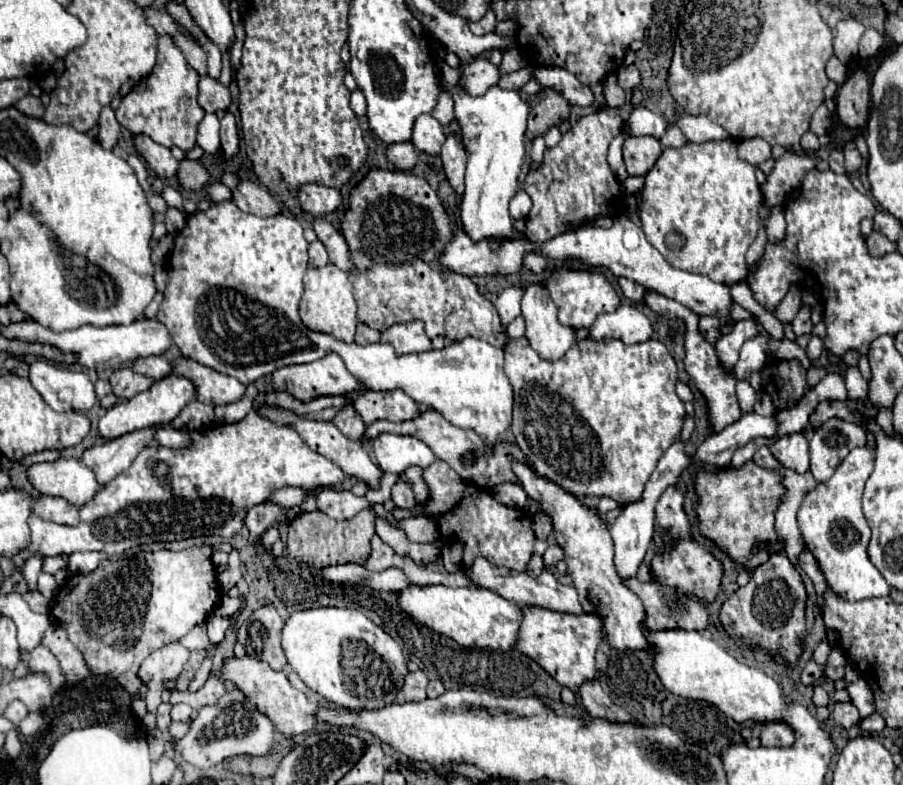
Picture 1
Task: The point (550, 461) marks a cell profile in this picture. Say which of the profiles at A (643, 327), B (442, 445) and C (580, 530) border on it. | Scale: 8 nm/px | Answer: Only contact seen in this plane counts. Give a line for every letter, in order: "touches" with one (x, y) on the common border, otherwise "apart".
A: touches (620, 340)
B: touches (523, 453)
C: touches (556, 483)

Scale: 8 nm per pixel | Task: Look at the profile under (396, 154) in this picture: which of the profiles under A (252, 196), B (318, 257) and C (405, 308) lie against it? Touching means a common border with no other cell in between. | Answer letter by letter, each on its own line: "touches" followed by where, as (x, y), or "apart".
A: apart
B: apart
C: touches (401, 169)

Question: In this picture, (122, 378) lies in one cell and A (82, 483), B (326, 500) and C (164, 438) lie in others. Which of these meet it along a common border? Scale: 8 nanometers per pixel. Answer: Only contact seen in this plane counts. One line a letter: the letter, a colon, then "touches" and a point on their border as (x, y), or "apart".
A: apart
B: apart
C: apart

